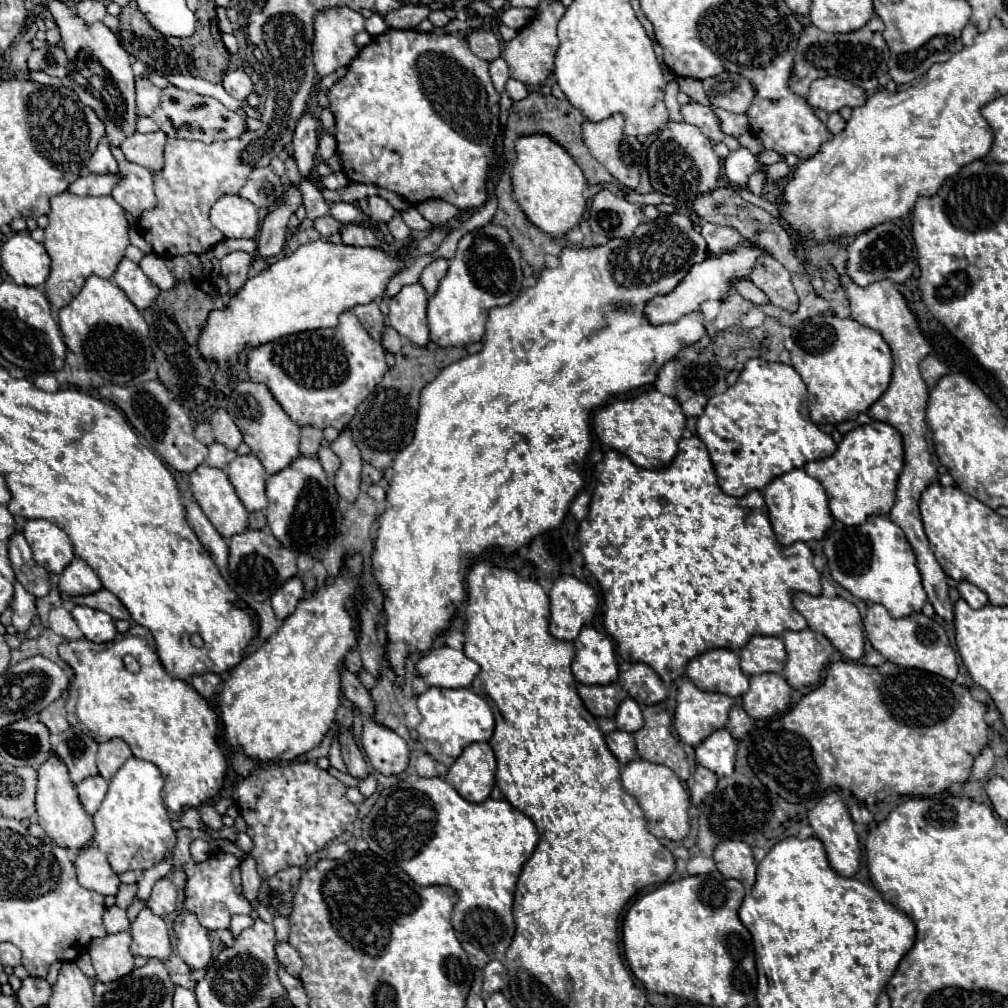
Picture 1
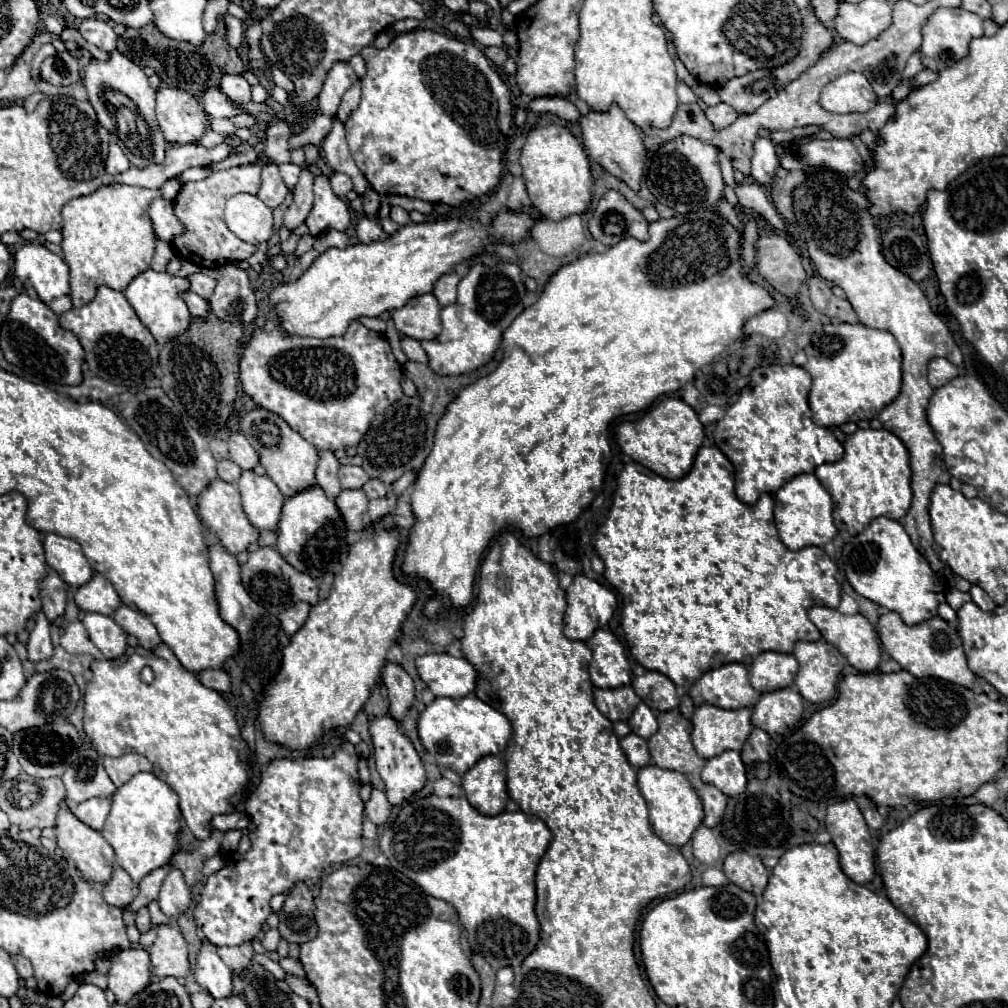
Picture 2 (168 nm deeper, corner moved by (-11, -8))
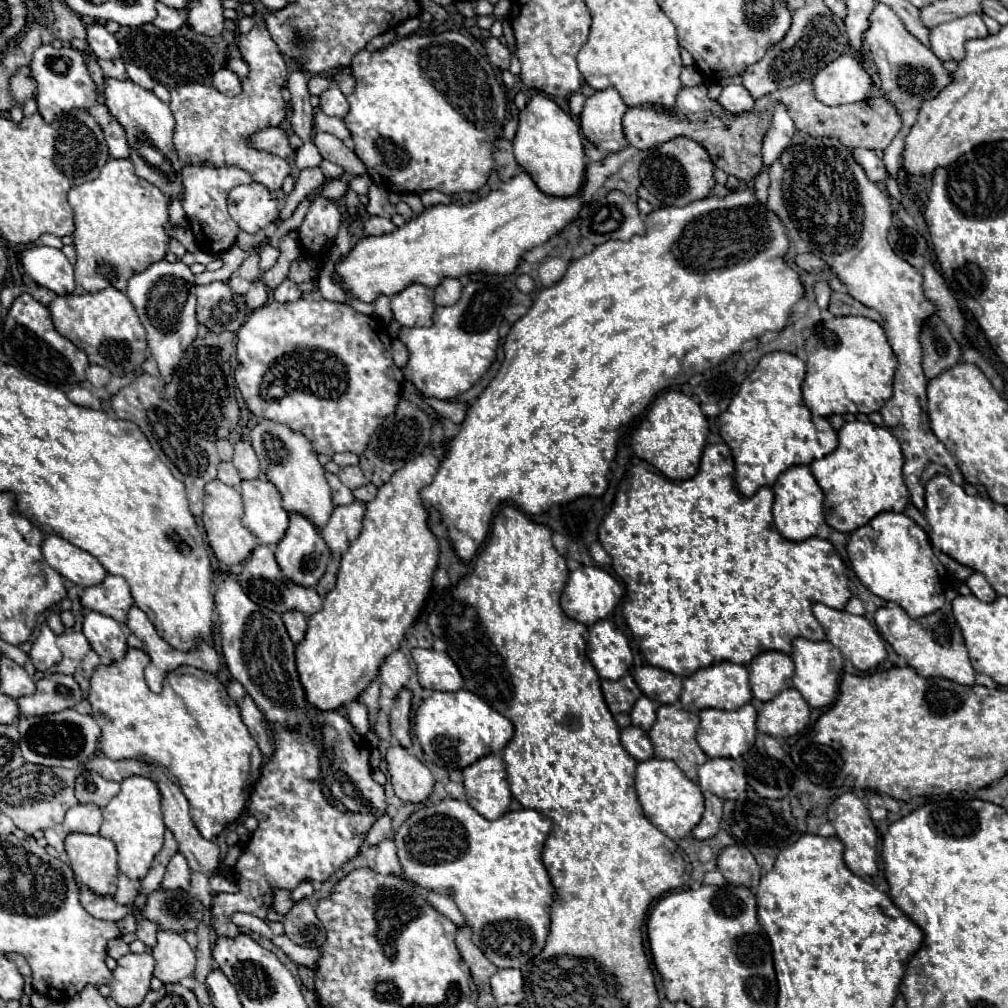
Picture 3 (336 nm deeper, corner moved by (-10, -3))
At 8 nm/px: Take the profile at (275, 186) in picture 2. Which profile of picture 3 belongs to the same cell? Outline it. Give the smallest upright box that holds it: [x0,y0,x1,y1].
[169,23,291,193]

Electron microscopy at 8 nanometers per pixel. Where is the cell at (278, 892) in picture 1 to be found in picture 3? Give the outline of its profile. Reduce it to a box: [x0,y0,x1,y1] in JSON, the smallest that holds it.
[283,899,325,949]

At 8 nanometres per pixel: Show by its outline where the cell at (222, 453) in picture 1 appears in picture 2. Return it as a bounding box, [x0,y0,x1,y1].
[218,460,242,484]

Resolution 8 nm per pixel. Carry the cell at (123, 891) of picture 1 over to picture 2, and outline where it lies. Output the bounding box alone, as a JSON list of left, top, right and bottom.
[136,908,152,932]

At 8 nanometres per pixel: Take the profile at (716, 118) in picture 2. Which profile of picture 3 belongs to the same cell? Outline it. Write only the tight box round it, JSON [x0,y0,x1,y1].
[717,85,755,113]

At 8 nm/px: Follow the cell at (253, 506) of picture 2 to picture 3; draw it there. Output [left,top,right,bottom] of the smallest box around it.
[241,477,289,545]

